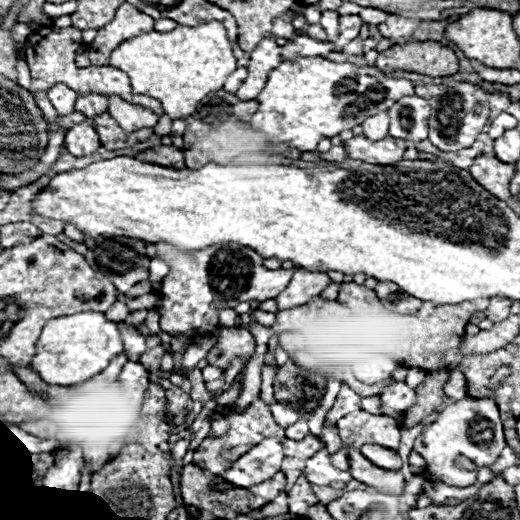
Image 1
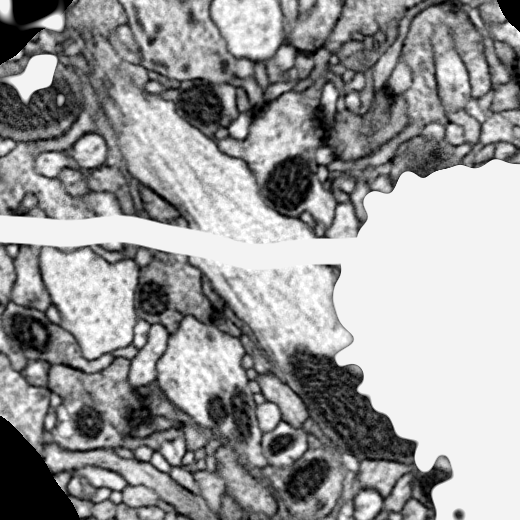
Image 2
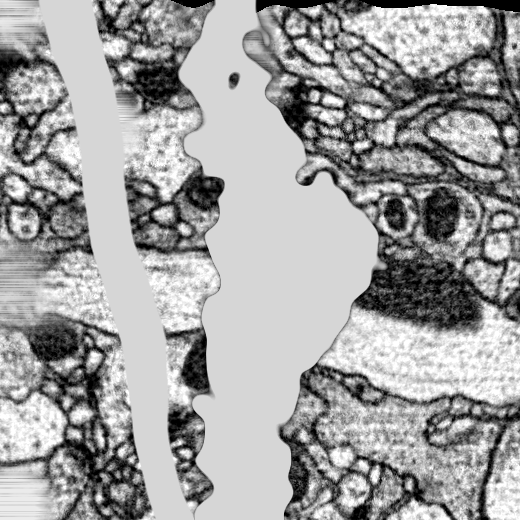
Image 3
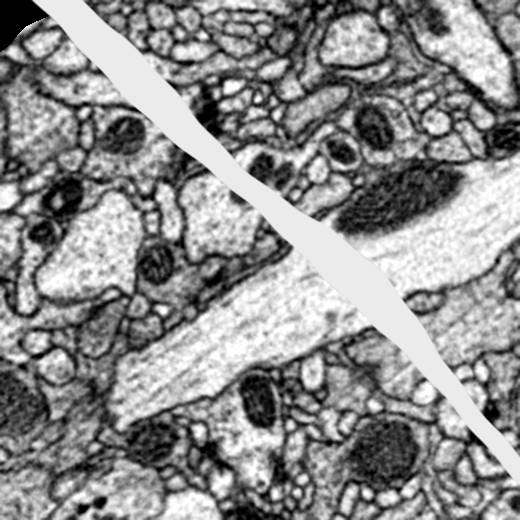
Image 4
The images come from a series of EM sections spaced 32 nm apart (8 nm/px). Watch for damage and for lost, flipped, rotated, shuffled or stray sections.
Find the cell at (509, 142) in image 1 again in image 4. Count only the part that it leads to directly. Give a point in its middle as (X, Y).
(437, 123)

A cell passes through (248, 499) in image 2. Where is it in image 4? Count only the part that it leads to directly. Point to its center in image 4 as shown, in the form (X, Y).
(299, 115)

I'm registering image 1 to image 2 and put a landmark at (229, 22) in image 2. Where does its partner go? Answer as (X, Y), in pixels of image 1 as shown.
(70, 329)

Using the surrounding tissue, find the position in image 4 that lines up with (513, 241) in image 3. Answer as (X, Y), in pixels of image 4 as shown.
(443, 108)

